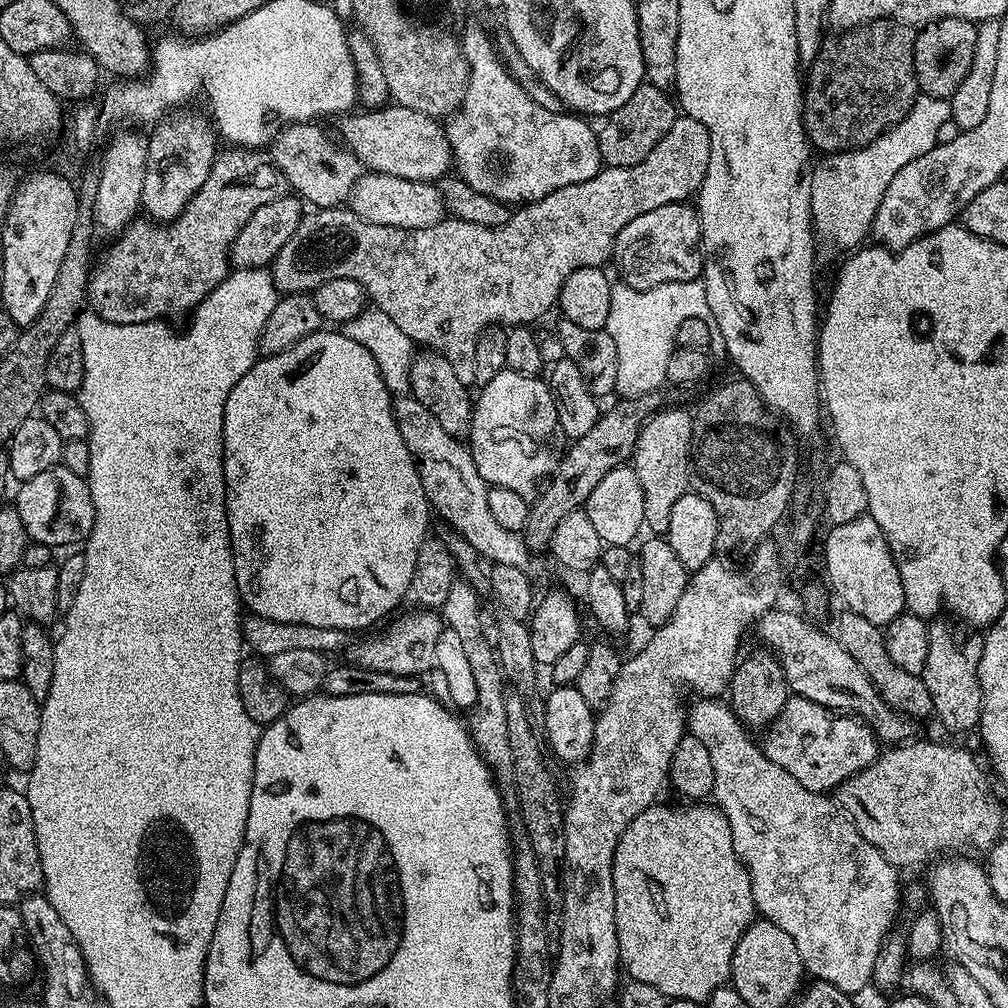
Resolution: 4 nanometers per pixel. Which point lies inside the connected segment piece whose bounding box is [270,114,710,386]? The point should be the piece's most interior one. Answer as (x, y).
(444, 284)

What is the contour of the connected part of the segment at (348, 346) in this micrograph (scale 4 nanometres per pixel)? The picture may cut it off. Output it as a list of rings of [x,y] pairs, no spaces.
[[[327,330],[315,332],[306,338],[302,338],[294,346],[290,346],[286,350],[274,352],[257,359],[256,365],[250,370],[246,370],[246,374],[242,374],[242,378],[238,378],[234,390],[230,390],[230,394],[226,398],[226,406],[224,407],[224,501],[228,511],[228,533],[232,543],[236,590],[239,593],[243,607],[245,609],[248,607],[247,611],[251,615],[261,616],[262,618],[274,618],[274,622],[290,622],[291,624],[305,624],[306,626],[318,626],[319,628],[338,628],[352,634],[355,633],[355,628],[368,628],[371,624],[378,623],[387,612],[394,611],[403,602],[404,596],[406,600],[412,587],[412,579],[414,578],[414,562],[418,562],[418,546],[422,546],[422,542],[430,532],[430,529],[428,529],[430,505],[426,494],[422,490],[420,469],[416,466],[416,459],[410,454],[406,442],[402,442],[402,433],[398,431],[398,422],[392,413],[394,396],[393,393],[388,391],[386,382],[378,370],[378,362],[374,362],[374,358],[370,358],[370,350],[366,350],[366,346],[358,346],[358,342],[354,342],[354,338],[345,336],[343,331],[328,331],[332,332],[327,332]]]

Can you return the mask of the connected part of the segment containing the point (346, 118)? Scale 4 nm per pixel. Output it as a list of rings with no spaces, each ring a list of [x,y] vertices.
[[[392,102],[372,111],[341,114],[335,117],[334,124],[335,135],[342,141],[343,147],[352,149],[367,171],[436,182],[441,176],[449,175],[453,167],[452,147],[445,125],[437,117],[427,116],[418,110]]]

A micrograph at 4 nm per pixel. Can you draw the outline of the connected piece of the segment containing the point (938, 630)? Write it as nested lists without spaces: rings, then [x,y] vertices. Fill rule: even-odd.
[[[936,618],[928,625],[930,650],[926,654],[926,666],[922,677],[926,690],[930,690],[932,711],[952,732],[968,732],[977,727],[982,710],[982,694],[978,666],[982,658],[983,639],[979,635],[969,640],[959,640],[956,632],[944,621]]]

